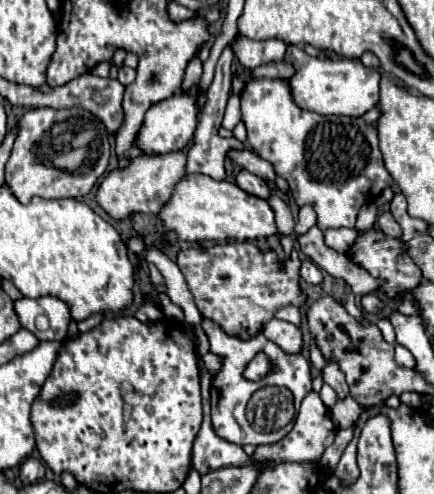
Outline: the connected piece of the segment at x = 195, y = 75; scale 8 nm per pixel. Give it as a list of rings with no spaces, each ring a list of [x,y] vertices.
[[[192,59],[186,67],[186,75],[184,75],[184,81],[182,81],[182,91],[184,93],[192,93],[192,89],[196,87],[198,79],[202,75],[202,63],[198,59]]]

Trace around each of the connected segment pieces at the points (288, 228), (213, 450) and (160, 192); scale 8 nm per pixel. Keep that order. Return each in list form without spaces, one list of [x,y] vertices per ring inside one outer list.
[[[272,191],[272,197],[270,197],[268,205],[270,205],[272,211],[274,211],[274,219],[276,219],[276,225],[278,225],[280,234],[292,235],[295,227],[294,217],[291,214],[289,205],[286,205],[286,201],[280,199],[280,197],[276,195],[276,191]]]
[[[204,393],[204,421],[194,439],[192,447],[192,467],[198,473],[208,473],[208,469],[220,469],[220,465],[248,465],[248,455],[242,447],[220,439],[210,421],[210,397]]]
[[[184,151],[166,153],[164,157],[148,157],[148,155],[134,157],[124,169],[114,169],[106,173],[102,183],[96,187],[94,201],[116,221],[126,221],[128,217],[132,217],[132,225],[138,231],[152,235],[152,239],[158,243],[160,239],[166,237],[168,231],[158,223],[154,223],[154,217],[160,211],[160,207],[168,201],[176,181],[180,181],[180,177],[186,173],[186,160]]]

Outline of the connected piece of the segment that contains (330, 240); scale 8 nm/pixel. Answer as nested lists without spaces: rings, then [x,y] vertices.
[[[332,229],[332,231],[324,231],[324,243],[338,251],[338,253],[348,253],[348,249],[354,245],[358,233],[354,229]]]

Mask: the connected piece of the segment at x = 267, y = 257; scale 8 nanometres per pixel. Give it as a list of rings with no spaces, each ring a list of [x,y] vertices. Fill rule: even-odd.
[[[250,241],[192,247],[178,253],[176,265],[202,317],[218,323],[228,335],[240,339],[258,335],[280,307],[302,307],[306,303],[306,295],[298,283],[298,257],[284,261],[284,267],[280,267],[276,251],[262,251]]]

